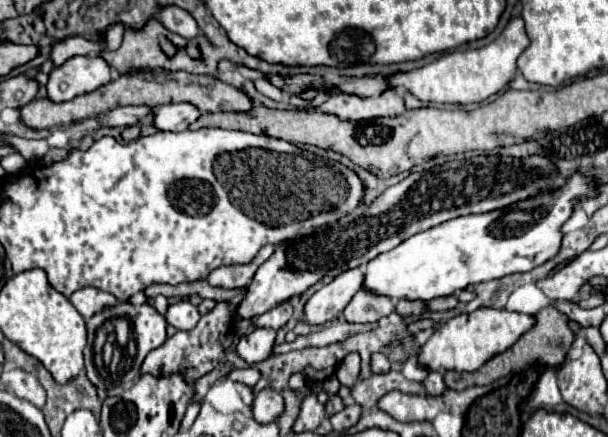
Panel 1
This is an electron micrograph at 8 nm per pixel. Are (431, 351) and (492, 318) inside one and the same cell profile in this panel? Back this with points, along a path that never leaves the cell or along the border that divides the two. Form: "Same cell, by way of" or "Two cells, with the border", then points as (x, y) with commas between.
Same cell, by way of (465, 336)

